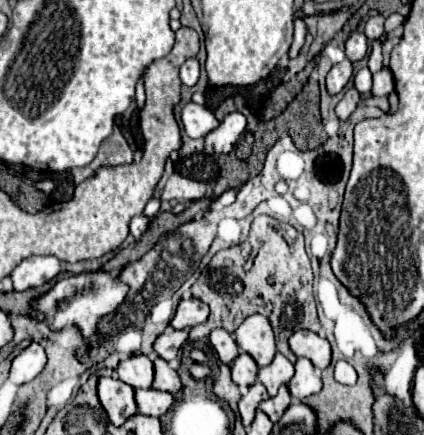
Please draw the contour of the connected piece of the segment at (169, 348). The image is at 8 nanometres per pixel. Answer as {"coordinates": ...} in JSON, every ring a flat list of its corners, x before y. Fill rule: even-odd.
{"coordinates":[[166,328,156,340,154,340,154,350,164,358,164,360,172,360,176,358,178,350,182,348,182,344,188,340,188,330,174,330,174,328]]}

